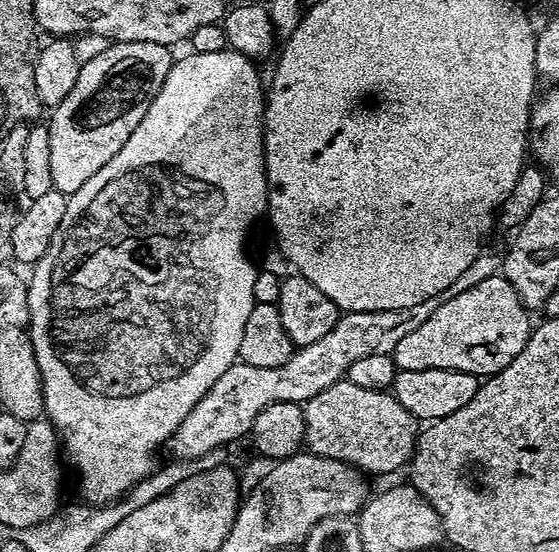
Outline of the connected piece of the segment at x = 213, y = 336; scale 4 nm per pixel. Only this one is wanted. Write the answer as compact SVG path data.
M226 50L215 54L199 54L190 51L188 55L183 57L182 60L181 57L174 59L171 70L167 74L167 82L163 82L163 86L159 86L159 94L155 94L151 106L147 106L147 114L143 114L143 122L139 122L139 126L135 126L135 134L131 134L131 138L127 138L127 142L123 142L123 150L119 150L119 154L115 154L115 158L111 158L111 162L107 162L107 166L103 166L103 170L99 170L99 174L94 174L88 182L83 182L83 186L79 186L79 190L75 190L75 194L68 197L67 210L63 214L61 229L57 232L57 237L51 242L47 254L43 254L43 258L32 265L33 277L29 276L27 280L30 304L27 331L33 343L39 374L41 375L41 394L45 397L43 412L48 420L53 423L53 429L57 431L68 463L70 460L77 467L77 472L81 475L81 488L85 491L86 498L90 500L93 506L112 505L117 502L115 500L119 499L124 492L131 491L148 474L149 467L153 464L153 451L160 444L161 447L168 445L170 438L173 436L173 431L183 422L183 418L187 418L187 414L191 412L195 402L199 402L199 398L203 398L203 394L207 394L207 390L219 378L223 378L223 370L227 370L233 364L238 363L241 355L241 343L243 342L243 329L247 326L247 317L251 315L251 310L255 304L255 278L259 268L258 265L253 265L252 258L245 251L249 248L249 231L260 220L263 220L269 206L269 183L265 177L265 98L267 92L263 87L263 80L261 84L260 74L257 73L256 66L258 65L242 53Z

